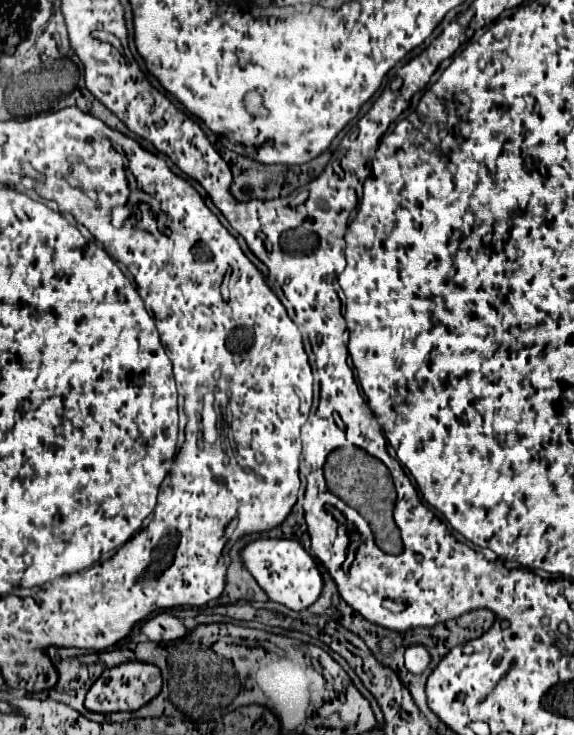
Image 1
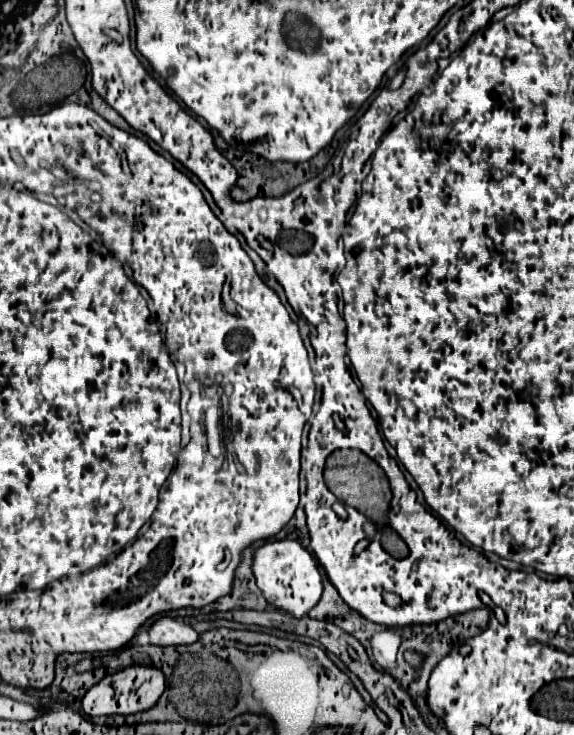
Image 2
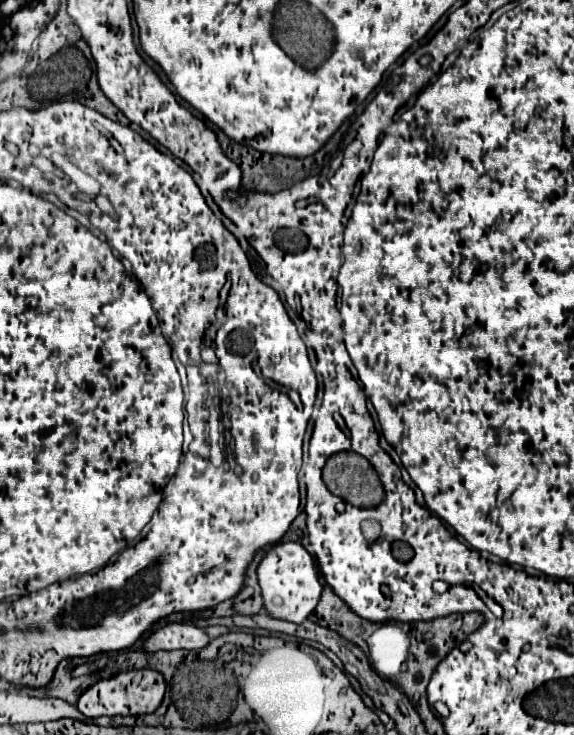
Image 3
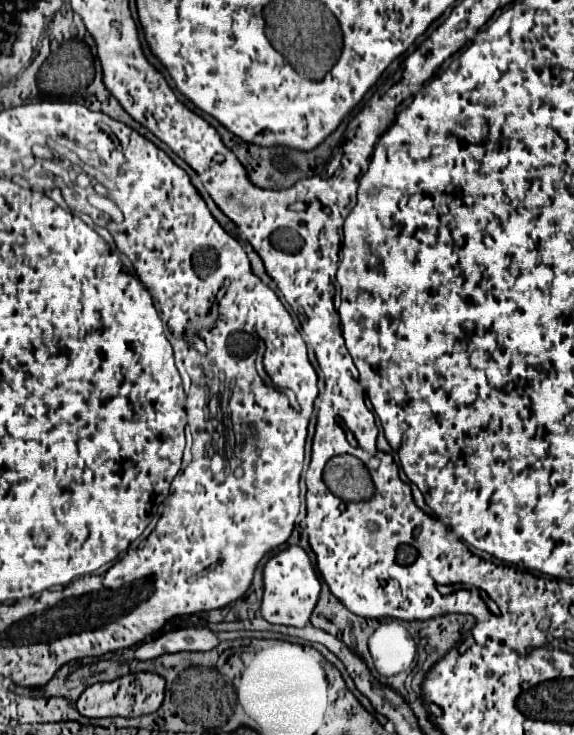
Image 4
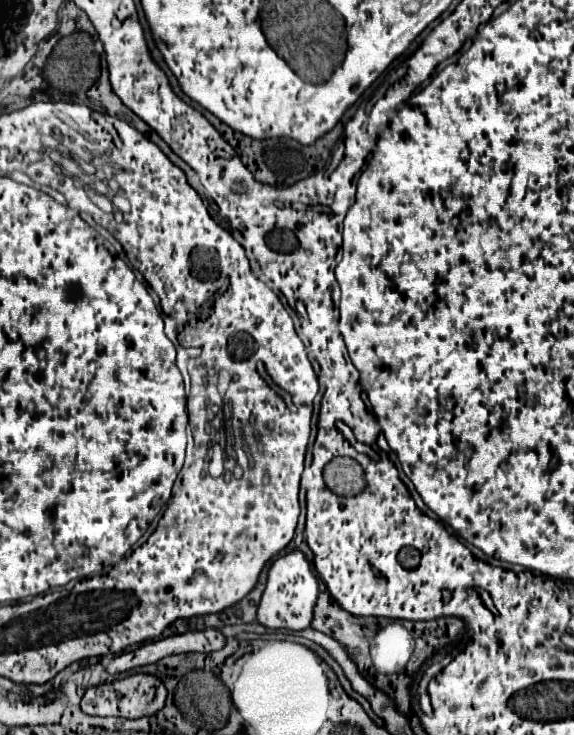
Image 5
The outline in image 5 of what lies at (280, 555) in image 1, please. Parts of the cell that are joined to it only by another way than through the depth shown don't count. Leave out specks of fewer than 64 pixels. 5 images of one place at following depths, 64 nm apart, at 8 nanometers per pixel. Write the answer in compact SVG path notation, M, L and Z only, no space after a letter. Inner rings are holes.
M300 550L288 552L276 558L268 570L268 584L258 604L256 622L272 630L278 630L278 628L304 630L312 622L312 610L314 610L316 598L318 598L318 578L312 572L312 566L308 564L308 560Z

